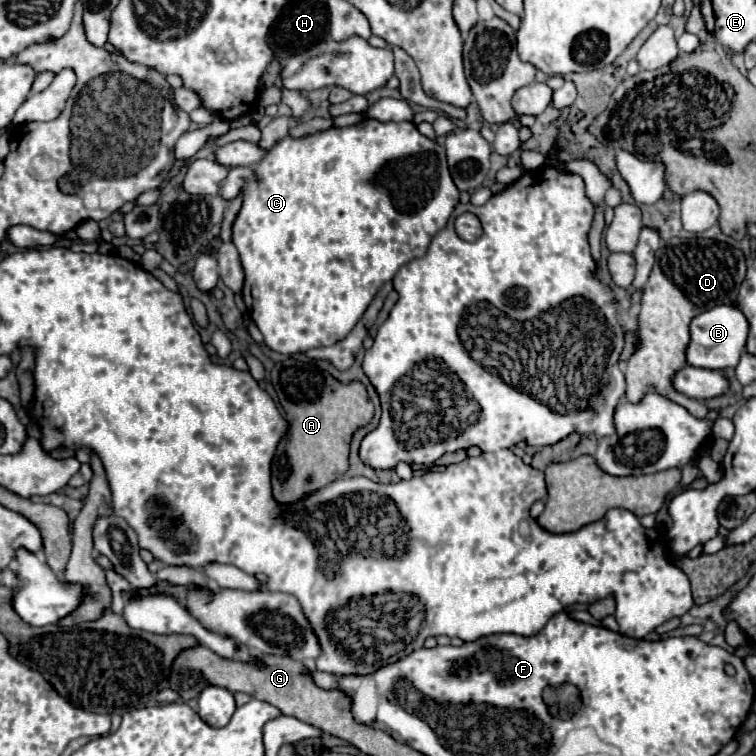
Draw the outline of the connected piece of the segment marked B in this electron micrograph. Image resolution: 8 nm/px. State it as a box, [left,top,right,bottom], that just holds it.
[685,304,747,369]

